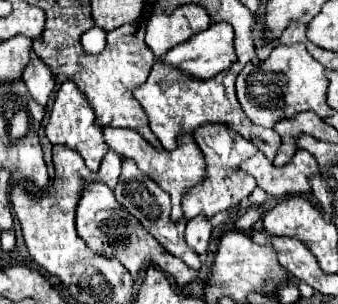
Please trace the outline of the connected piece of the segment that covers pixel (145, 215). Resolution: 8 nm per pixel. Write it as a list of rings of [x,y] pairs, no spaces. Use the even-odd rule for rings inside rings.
[[[124,158],[124,162],[122,162],[122,176],[120,176],[120,182],[118,182],[114,194],[116,194],[116,200],[132,216],[136,216],[142,222],[142,226],[158,240],[158,244],[162,244],[162,248],[168,254],[180,258],[188,268],[200,270],[200,258],[198,258],[198,254],[194,250],[190,250],[188,244],[184,242],[186,220],[180,220],[178,224],[172,224],[172,220],[170,220],[170,196],[166,196],[166,192],[162,192],[158,188],[158,184],[154,184],[154,180],[150,180],[146,174],[142,174],[138,170],[138,166],[134,164],[134,160]]]

